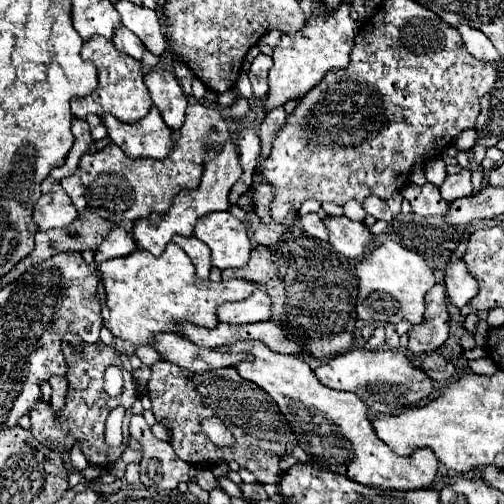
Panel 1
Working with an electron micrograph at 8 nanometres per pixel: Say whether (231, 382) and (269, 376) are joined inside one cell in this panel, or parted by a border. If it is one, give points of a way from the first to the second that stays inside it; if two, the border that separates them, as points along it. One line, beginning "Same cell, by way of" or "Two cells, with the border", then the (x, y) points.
Two cells, with the border (233, 367), (242, 379), (251, 381), (268, 393), (268, 395), (272, 396), (276, 405), (278, 405), (284, 417), (288, 420), (299, 445)

